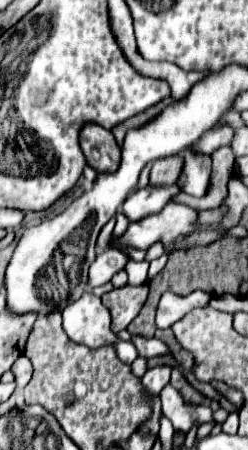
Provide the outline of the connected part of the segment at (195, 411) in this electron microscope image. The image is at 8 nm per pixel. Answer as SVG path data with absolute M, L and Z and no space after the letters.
M166 384L160 392L160 400L162 400L162 414L166 418L170 418L170 422L174 424L176 431L187 433L192 424L204 424L204 422L214 422L212 418L212 410L202 404L186 404L182 400L182 394L172 386Z

